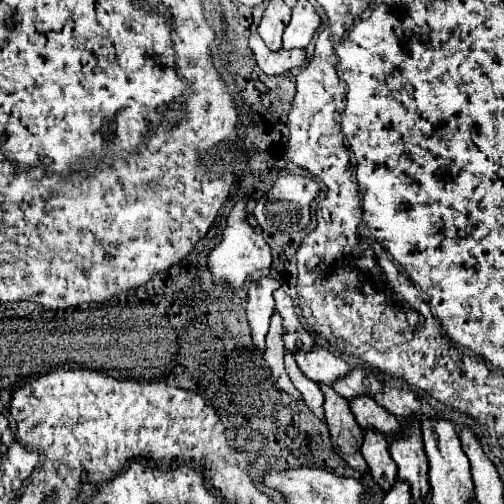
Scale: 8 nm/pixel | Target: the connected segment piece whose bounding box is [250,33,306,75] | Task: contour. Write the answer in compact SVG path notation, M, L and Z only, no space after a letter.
M254 33L250 37L250 49L254 51L256 63L258 67L266 73L266 75L282 75L288 73L292 69L298 69L304 65L306 61L306 51L304 49L280 49L280 51L270 51L262 37L258 37L258 33Z

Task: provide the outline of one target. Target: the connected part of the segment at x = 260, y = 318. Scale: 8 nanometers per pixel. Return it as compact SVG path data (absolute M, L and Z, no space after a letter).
M254 279L248 289L246 315L250 323L250 335L258 351L264 351L264 337L268 333L268 323L274 313L274 297L272 293L280 287L276 279Z

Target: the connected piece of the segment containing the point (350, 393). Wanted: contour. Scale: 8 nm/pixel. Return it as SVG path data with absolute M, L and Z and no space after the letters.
M352 369L346 377L334 381L332 389L334 389L340 397L352 401L354 397L360 397L360 395L370 395L370 397L374 397L376 393L384 391L384 385L378 383L376 377L372 377L368 371L364 371L364 369Z

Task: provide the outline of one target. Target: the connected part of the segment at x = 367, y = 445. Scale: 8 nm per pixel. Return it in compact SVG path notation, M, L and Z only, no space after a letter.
M364 431L364 443L362 443L362 455L370 467L370 473L374 481L382 487L382 491L388 491L396 483L396 463L392 461L388 453L388 441L384 435L376 431Z

